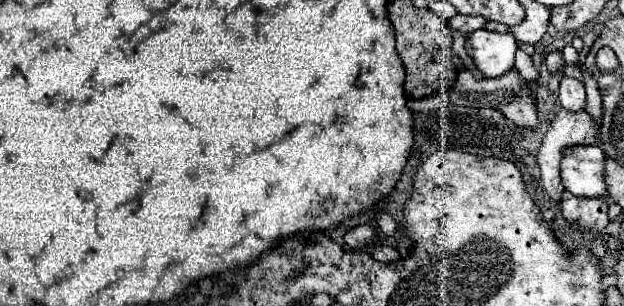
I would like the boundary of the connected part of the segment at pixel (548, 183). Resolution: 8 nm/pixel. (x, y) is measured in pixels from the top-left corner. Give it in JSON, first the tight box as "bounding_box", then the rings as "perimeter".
{"bounding_box":[538,108,596,201],"perimeter":[[[562,108],[562,111],[552,119],[550,123],[550,129],[538,149],[538,167],[542,171],[540,179],[542,179],[542,185],[544,185],[544,191],[550,195],[552,201],[560,201],[562,199],[562,193],[564,193],[564,187],[562,187],[562,177],[560,177],[560,161],[562,161],[562,155],[566,149],[570,147],[576,147],[576,145],[594,145],[596,139],[594,139],[594,123],[592,123],[592,117],[586,113],[586,111],[580,111],[580,113],[570,113],[570,111]]]}

